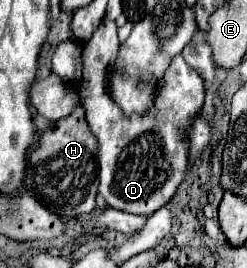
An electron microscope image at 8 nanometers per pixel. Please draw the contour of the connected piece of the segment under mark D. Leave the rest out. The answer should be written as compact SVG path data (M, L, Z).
M103 20L99 30L83 46L85 68L80 83L80 96L86 120L93 136L99 140L99 194L111 208L151 216L165 206L177 192L187 172L187 146L183 144L183 128L187 120L197 116L205 102L203 78L187 66L183 56L175 56L157 86L155 108L147 116L123 116L119 106L109 100L107 76L119 52L117 26Z

